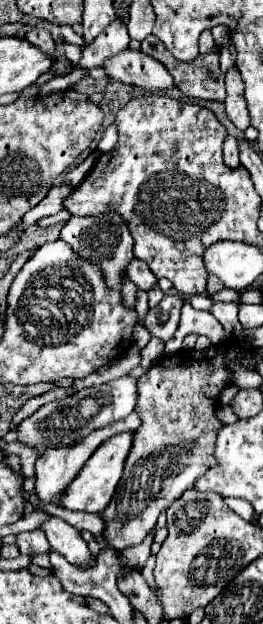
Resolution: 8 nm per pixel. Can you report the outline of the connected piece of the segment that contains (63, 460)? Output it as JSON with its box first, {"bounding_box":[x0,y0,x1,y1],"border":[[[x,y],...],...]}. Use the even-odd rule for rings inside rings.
{"bounding_box":[36,411,138,505],"border":[[[134,411],[132,415],[128,415],[126,419],[110,425],[110,427],[104,427],[104,429],[96,429],[90,437],[82,439],[80,443],[72,445],[72,447],[66,447],[66,449],[50,449],[46,455],[40,455],[38,461],[36,461],[36,495],[42,503],[52,503],[52,505],[60,505],[60,499],[66,491],[66,485],[70,485],[70,481],[74,481],[74,477],[80,473],[80,467],[92,457],[92,453],[98,449],[100,443],[104,443],[106,439],[110,439],[112,435],[120,433],[120,431],[126,431],[126,429],[138,429],[138,413]]]}

